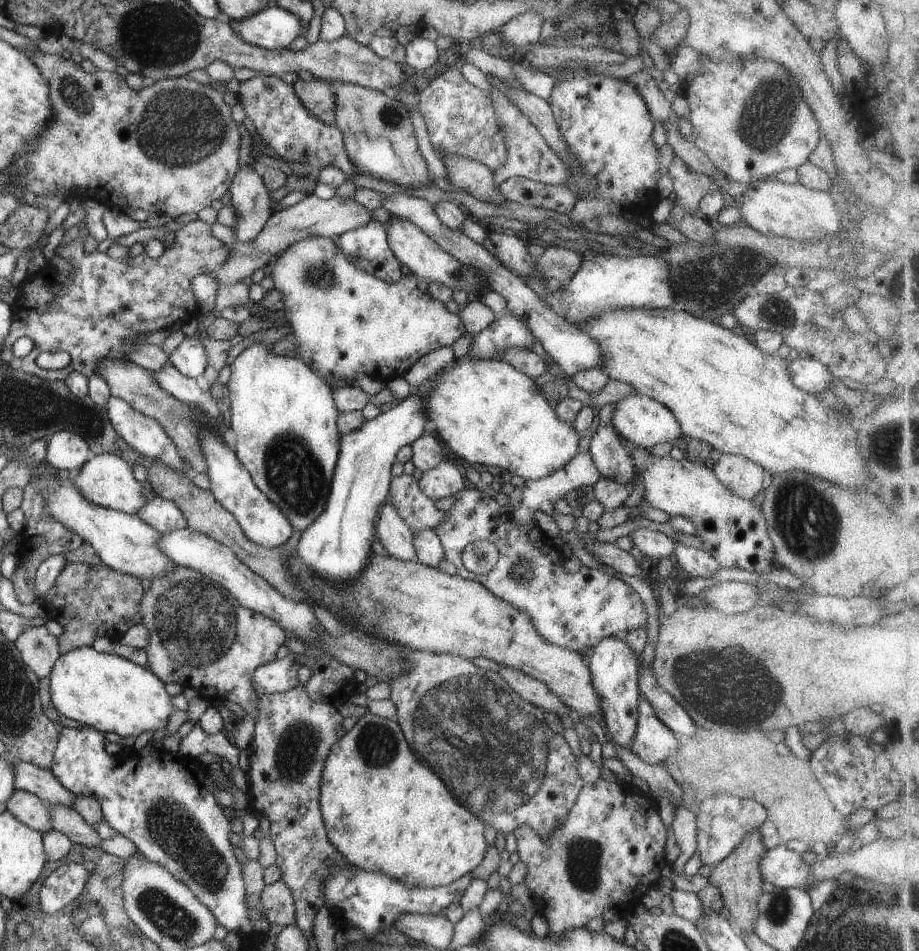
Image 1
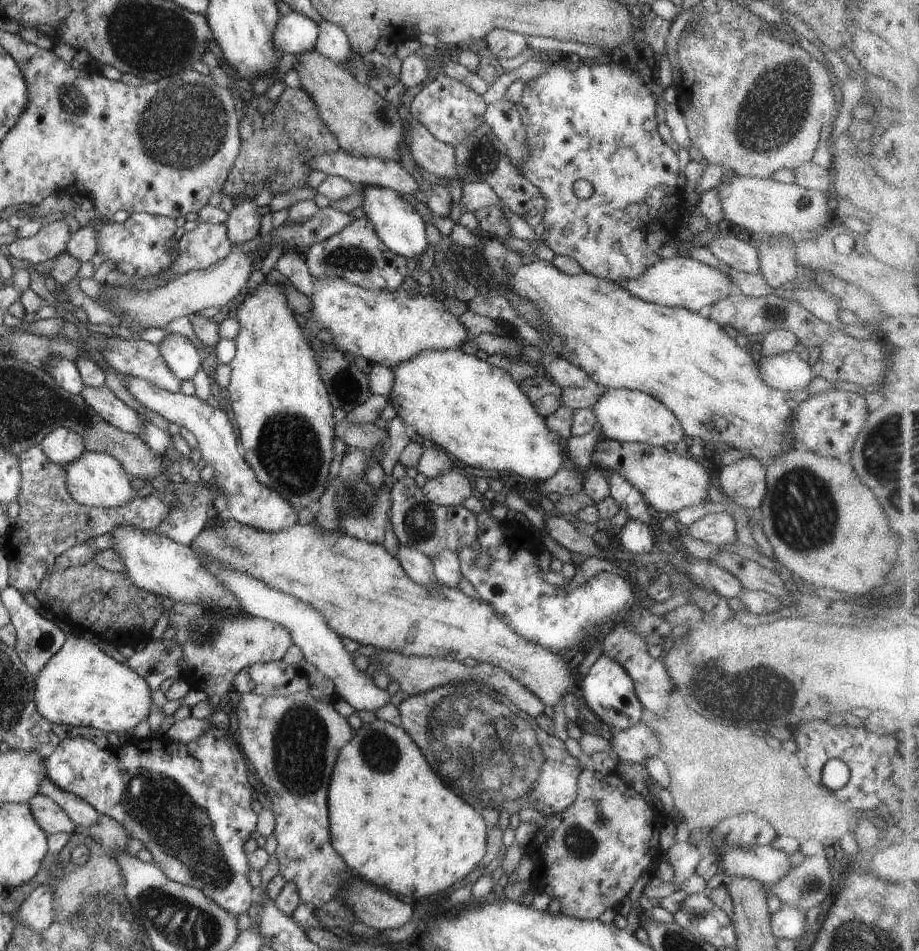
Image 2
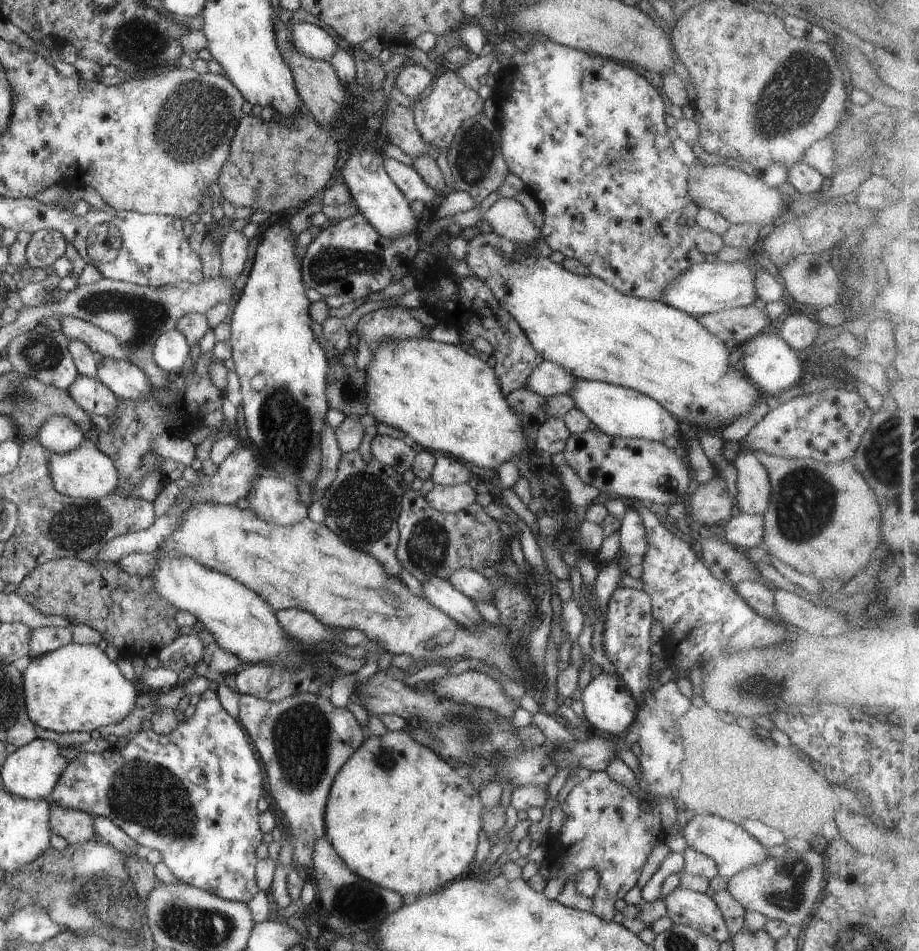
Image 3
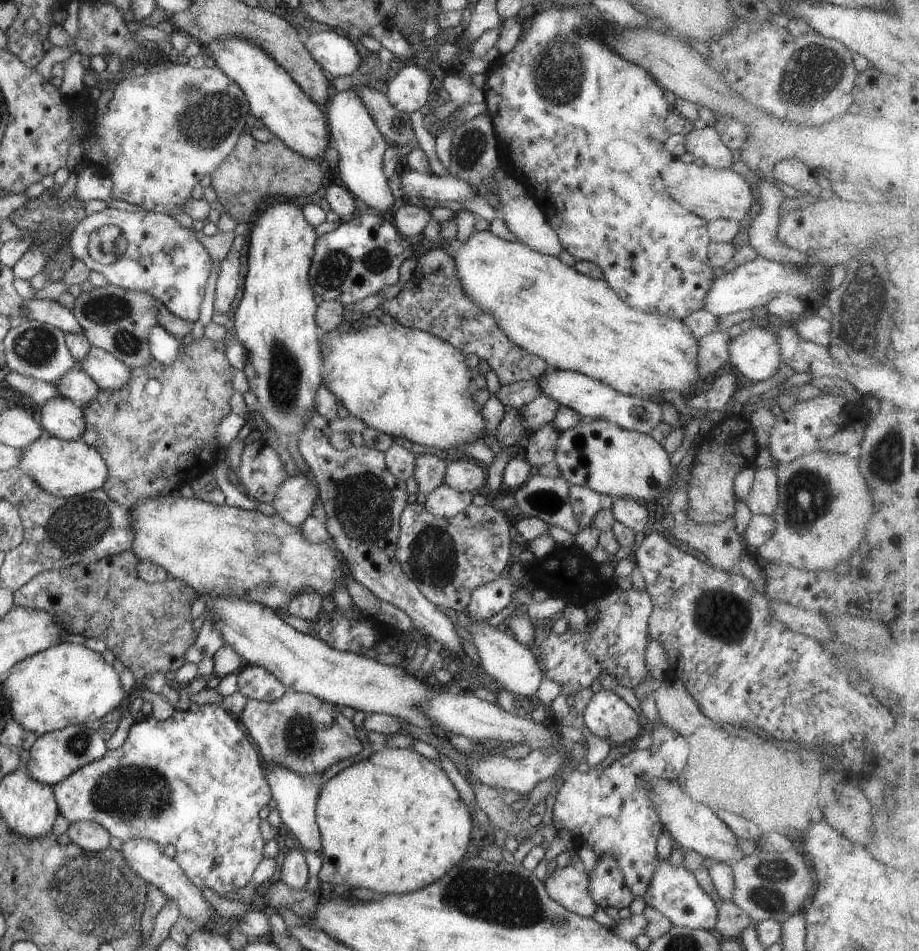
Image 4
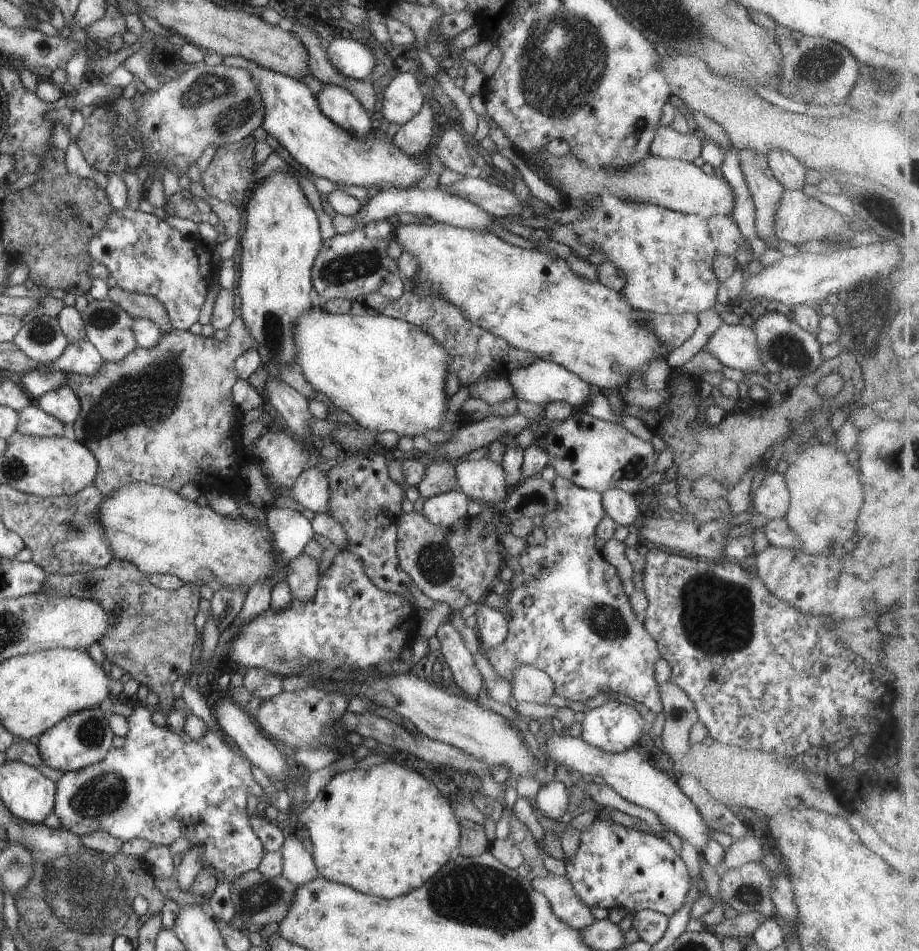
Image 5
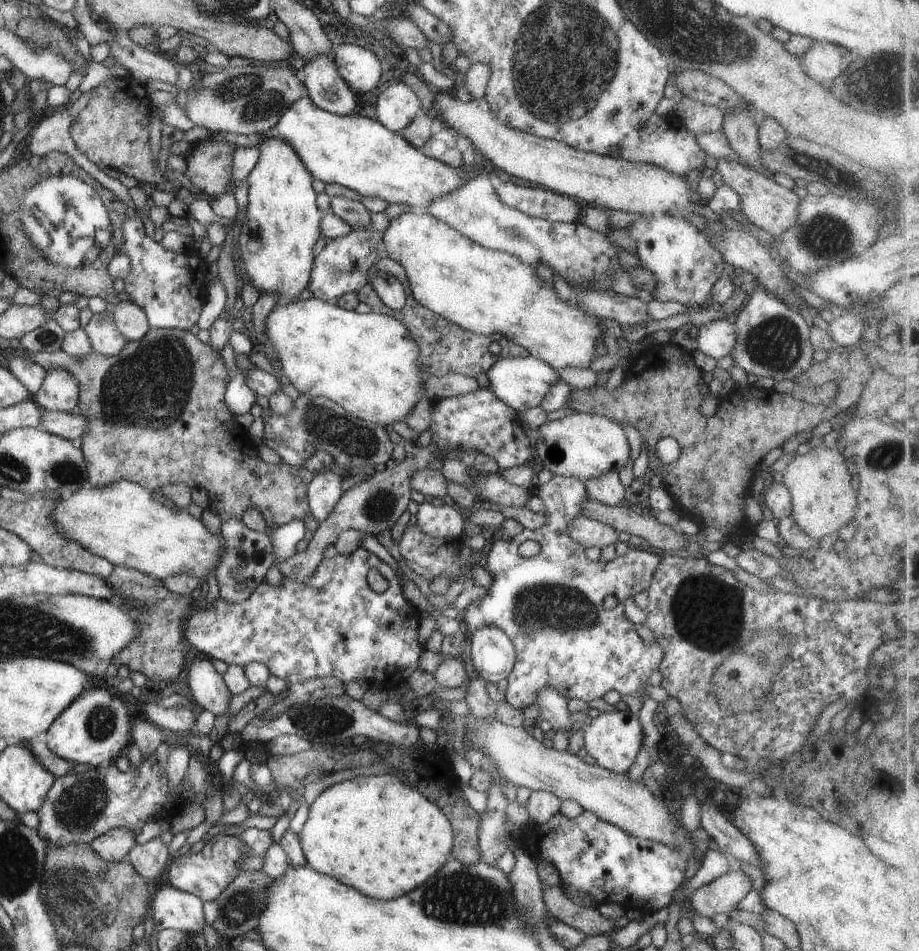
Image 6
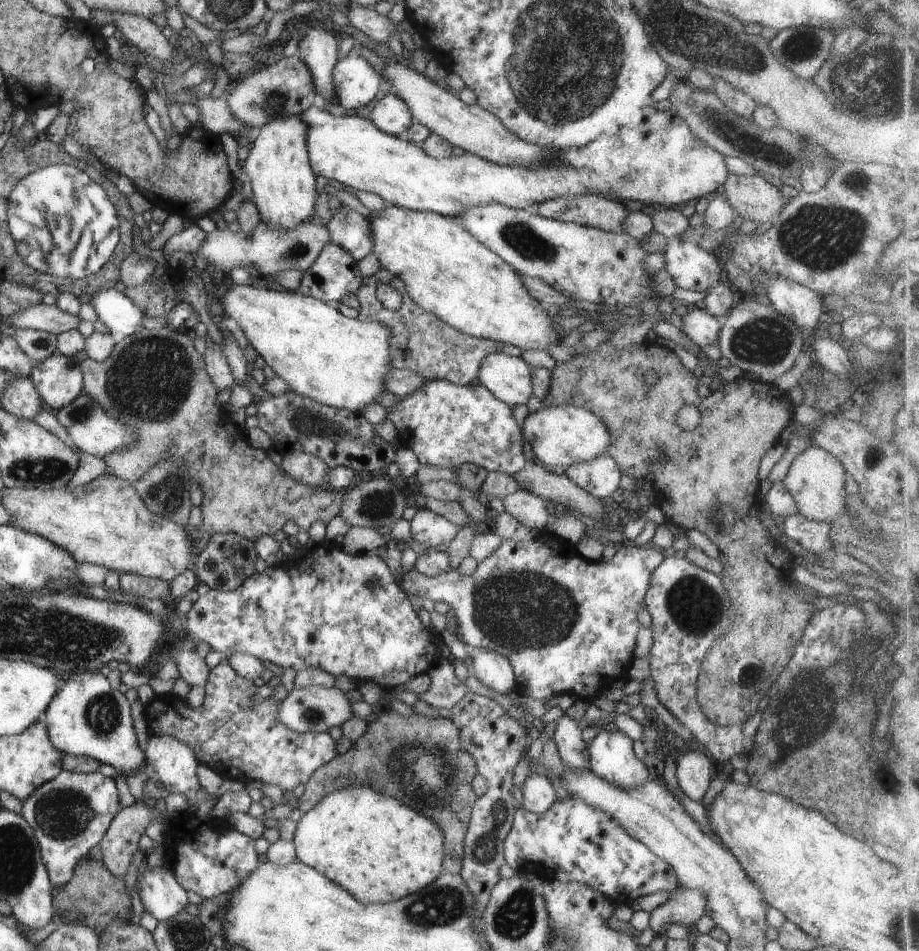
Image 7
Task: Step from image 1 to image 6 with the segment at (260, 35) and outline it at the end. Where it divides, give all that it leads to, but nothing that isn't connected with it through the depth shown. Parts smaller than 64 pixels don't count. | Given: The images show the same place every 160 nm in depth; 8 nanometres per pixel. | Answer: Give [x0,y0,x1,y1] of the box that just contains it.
[332,43,379,95]

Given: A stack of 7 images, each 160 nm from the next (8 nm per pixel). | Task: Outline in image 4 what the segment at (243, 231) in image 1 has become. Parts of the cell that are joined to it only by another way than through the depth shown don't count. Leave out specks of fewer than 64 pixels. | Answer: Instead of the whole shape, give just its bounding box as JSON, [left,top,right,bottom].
[213,251,239,313]

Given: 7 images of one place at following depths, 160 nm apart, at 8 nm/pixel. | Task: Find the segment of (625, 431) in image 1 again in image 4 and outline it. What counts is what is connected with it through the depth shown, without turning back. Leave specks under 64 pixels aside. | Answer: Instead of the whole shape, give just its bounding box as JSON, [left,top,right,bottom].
[536,368,661,435]

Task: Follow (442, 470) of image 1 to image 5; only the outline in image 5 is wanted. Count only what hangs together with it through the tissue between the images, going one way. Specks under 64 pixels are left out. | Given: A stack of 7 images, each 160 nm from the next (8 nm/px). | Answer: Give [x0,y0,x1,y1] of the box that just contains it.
[421,489,470,526]

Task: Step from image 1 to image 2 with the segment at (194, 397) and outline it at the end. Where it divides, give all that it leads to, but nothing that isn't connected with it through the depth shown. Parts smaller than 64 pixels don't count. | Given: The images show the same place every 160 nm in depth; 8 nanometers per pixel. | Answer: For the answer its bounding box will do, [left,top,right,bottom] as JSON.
[100,335,181,392]

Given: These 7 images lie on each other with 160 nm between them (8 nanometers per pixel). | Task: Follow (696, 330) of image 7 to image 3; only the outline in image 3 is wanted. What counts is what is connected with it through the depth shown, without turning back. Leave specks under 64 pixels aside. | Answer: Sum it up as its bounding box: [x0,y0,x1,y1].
[740,329,803,398]

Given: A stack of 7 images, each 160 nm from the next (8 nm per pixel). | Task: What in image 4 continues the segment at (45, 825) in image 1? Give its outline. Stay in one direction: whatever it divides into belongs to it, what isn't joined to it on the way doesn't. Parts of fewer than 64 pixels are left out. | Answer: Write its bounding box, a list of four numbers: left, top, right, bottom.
[68,821,110,852]

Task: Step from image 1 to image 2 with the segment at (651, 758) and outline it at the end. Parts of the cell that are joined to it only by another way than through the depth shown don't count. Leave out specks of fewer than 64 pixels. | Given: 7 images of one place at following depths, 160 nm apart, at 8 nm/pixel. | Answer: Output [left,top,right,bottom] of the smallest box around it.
[611,722,660,765]

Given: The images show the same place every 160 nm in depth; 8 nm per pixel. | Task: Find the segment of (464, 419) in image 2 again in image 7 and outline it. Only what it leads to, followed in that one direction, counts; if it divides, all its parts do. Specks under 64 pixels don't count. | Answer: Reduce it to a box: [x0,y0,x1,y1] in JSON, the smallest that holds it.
[222,283,391,413]

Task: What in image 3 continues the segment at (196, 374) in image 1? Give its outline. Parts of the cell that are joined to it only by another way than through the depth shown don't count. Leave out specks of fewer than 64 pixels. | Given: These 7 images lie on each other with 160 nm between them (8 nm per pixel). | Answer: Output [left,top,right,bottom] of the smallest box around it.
[151,328,190,372]

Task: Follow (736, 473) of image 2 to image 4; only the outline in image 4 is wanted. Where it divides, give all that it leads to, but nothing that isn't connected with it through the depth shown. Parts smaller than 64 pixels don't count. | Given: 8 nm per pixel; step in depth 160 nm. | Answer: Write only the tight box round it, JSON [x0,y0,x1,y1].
[746,466,777,515]

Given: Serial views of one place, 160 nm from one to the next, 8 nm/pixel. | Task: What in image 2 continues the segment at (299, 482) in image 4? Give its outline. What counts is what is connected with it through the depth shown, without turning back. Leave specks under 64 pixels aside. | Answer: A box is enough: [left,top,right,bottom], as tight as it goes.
[121,376,296,532]

